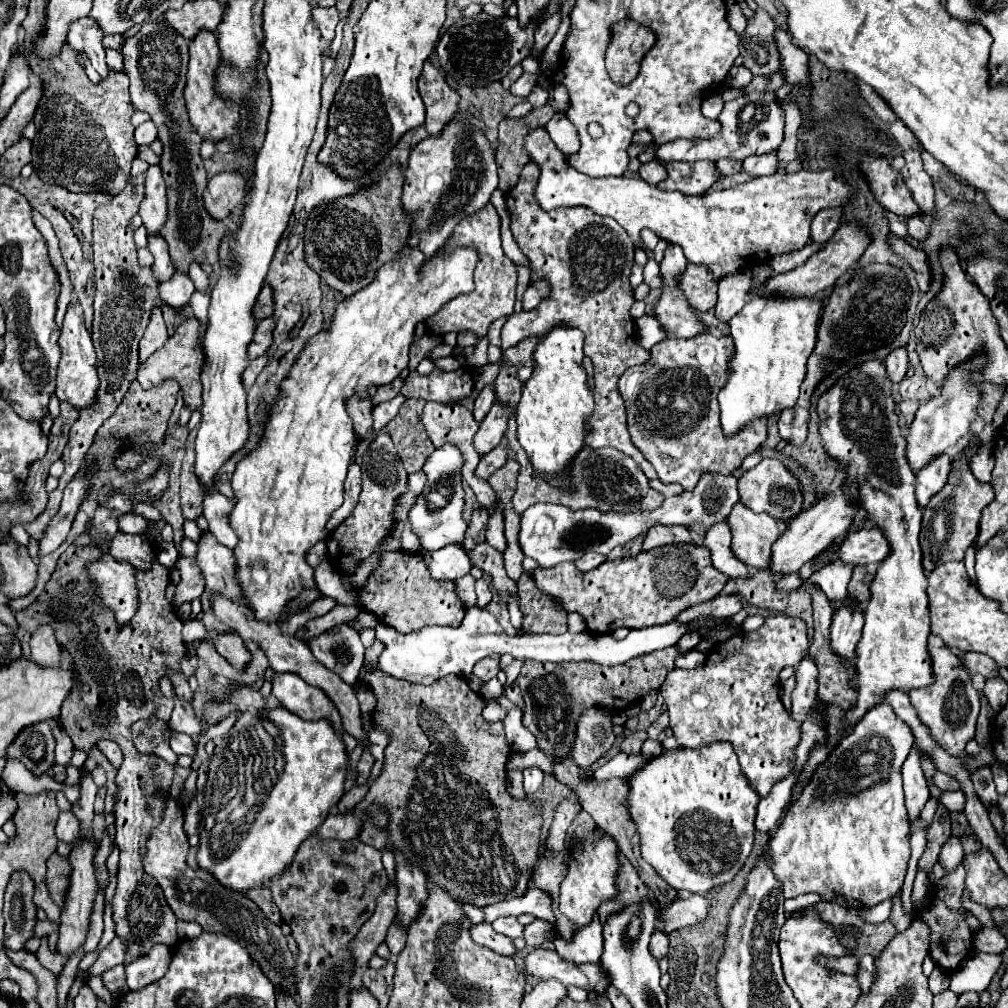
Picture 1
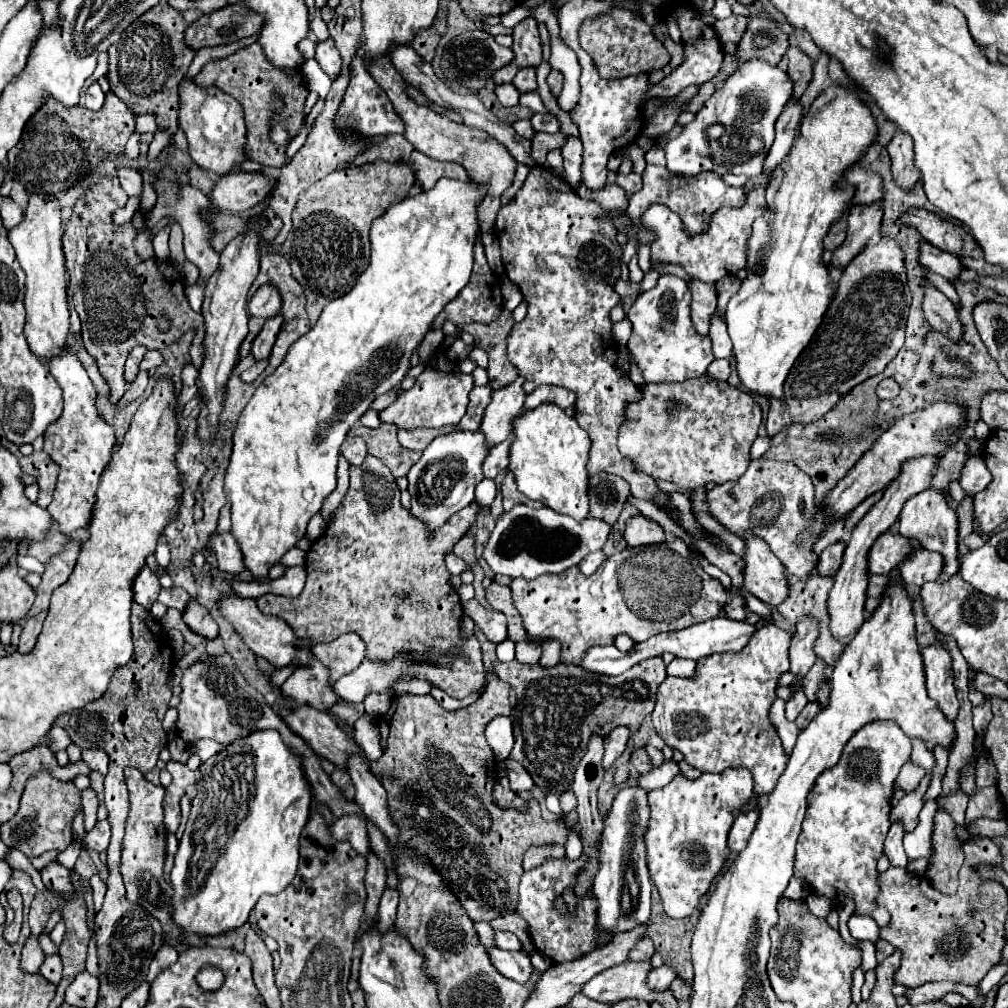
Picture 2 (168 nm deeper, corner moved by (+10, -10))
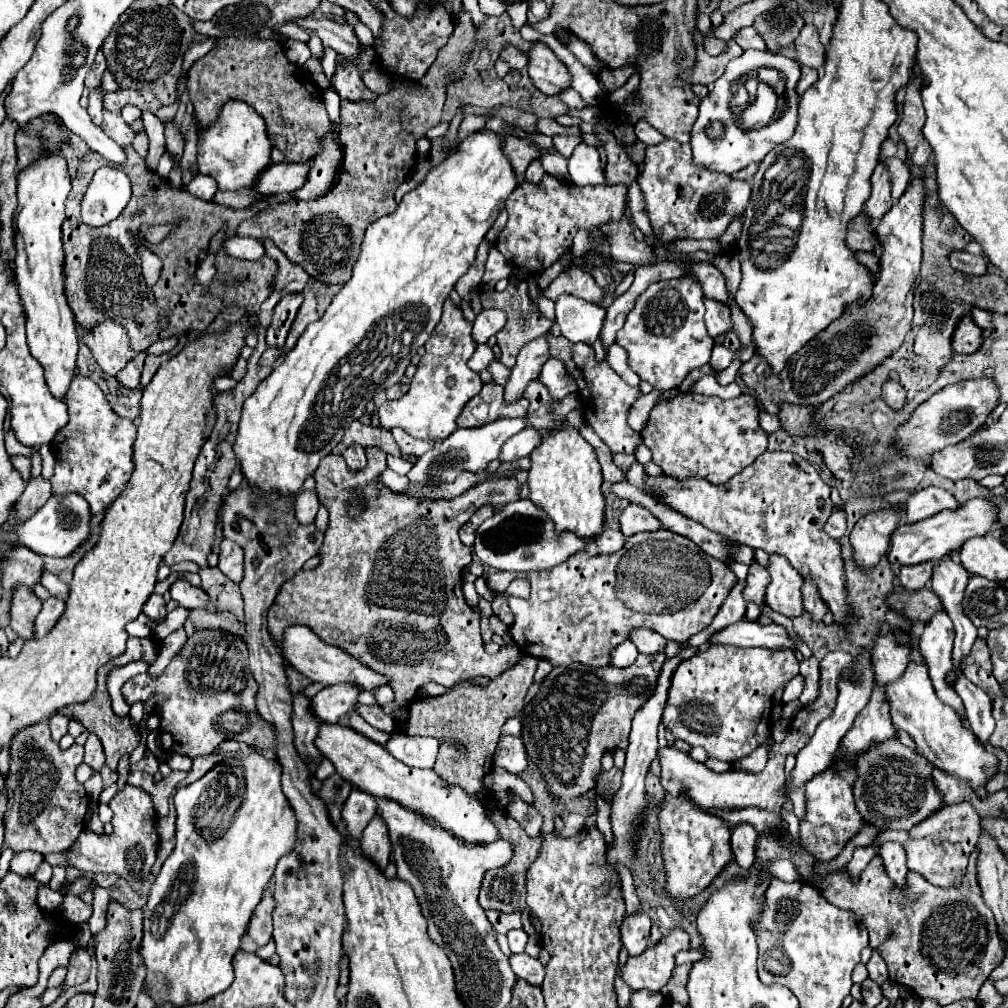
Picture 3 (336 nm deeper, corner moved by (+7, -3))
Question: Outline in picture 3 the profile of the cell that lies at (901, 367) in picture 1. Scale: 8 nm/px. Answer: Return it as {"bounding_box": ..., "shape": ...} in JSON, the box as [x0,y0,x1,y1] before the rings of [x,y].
{"bounding_box":[882,380,906,410],"shape":[[[888,380],[888,382],[884,384],[884,388],[882,388],[882,398],[884,398],[884,402],[886,402],[892,410],[902,410],[904,404],[906,404],[906,392],[904,392],[904,388],[902,388],[898,382],[894,382],[894,380]]]}

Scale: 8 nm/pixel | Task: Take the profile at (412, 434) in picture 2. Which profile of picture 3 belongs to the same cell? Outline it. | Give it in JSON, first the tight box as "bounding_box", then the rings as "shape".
{"bounding_box":[392,428,434,458],"shape":[[[392,428],[392,436],[394,436],[402,456],[416,456],[416,458],[420,458],[422,454],[426,454],[434,446],[434,442],[430,442],[430,440],[414,440],[402,428]]]}

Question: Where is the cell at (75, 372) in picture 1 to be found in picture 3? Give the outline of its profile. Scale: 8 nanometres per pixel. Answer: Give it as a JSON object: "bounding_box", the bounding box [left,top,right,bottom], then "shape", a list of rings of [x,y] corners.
{"bounding_box":[52,376,136,514],"shape":[[[74,376],[70,392],[66,398],[70,422],[62,432],[58,432],[52,448],[56,456],[56,468],[52,482],[54,494],[80,494],[88,504],[92,514],[106,510],[116,496],[126,488],[132,470],[132,444],[136,440],[136,422],[118,416],[108,400],[102,396],[102,390],[84,376]]]}

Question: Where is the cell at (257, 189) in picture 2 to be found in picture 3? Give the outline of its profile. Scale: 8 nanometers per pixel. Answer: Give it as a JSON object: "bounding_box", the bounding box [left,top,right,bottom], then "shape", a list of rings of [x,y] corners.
{"bounding_box":[252,162,310,196],"shape":[[[282,162],[282,164],[272,164],[266,168],[256,186],[252,188],[254,192],[262,196],[276,196],[276,194],[290,194],[308,180],[310,166],[308,164],[292,164],[292,162]]]}

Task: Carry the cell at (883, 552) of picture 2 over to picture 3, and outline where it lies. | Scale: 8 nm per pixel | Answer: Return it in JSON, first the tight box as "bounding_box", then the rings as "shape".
{"bounding_box":[888,498,998,564],"shape":[[[972,498],[956,510],[940,512],[938,516],[926,518],[916,524],[898,526],[890,538],[888,560],[896,564],[922,564],[922,562],[938,562],[944,556],[956,552],[968,538],[986,534],[998,522],[998,508],[988,498]]]}

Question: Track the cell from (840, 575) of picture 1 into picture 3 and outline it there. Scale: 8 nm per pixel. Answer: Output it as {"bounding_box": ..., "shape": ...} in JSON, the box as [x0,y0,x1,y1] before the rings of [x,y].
{"bounding_box":[824,508,846,540],"shape":[[[834,508],[834,510],[832,510],[832,514],[830,514],[824,530],[826,530],[832,538],[836,538],[836,540],[840,540],[840,538],[844,536],[844,532],[846,532],[846,514],[844,514],[842,508]]]}

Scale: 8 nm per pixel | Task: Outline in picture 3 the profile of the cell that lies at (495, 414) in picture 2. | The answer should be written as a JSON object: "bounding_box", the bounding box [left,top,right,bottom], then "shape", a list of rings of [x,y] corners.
{"bounding_box":[504,336,550,402],"shape":[[[538,336],[530,342],[526,342],[522,346],[522,350],[518,352],[516,366],[512,368],[512,376],[504,388],[504,398],[508,402],[520,400],[526,384],[540,376],[540,370],[548,358],[550,358],[550,352],[548,352],[548,338],[546,336]]]}

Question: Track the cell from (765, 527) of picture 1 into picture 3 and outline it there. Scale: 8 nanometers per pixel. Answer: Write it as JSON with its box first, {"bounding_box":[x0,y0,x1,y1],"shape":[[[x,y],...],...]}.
{"bounding_box":[766,556,806,618],"shape":[[[770,556],[770,566],[768,566],[768,572],[770,572],[770,586],[766,588],[766,604],[786,616],[786,618],[796,618],[796,616],[802,616],[806,610],[804,610],[804,604],[802,604],[802,594],[800,594],[800,588],[804,584],[804,576],[800,572],[796,572],[790,562],[786,562],[784,556]]]}

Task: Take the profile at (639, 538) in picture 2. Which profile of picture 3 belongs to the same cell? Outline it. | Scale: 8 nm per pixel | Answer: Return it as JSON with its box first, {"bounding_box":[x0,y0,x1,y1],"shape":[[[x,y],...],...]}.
{"bounding_box":[620,504,660,536],"shape":[[[628,504],[620,514],[620,530],[624,536],[632,536],[638,532],[652,532],[658,528],[660,528],[658,518],[654,518],[646,508],[638,504]]]}

